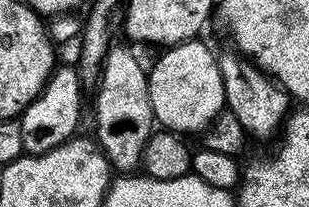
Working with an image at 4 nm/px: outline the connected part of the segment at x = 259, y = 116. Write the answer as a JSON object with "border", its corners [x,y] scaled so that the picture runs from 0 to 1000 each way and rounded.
{"border":[[[738,237],[706,271],[709,348],[722,396],[722,488],[731,531],[780,585],[790,633],[822,676],[900,657],[948,517],[948,483],[861,343],[816,304],[796,266]]]}

